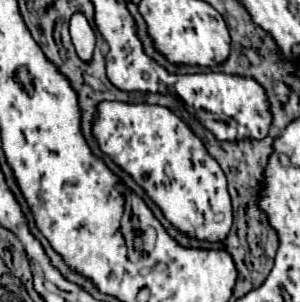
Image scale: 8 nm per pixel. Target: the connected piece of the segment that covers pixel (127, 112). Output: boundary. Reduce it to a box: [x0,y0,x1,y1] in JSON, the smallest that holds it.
[92,101,232,241]

